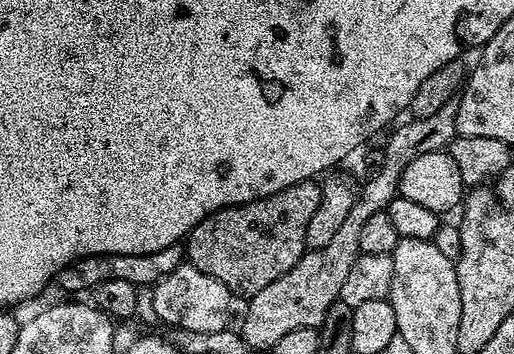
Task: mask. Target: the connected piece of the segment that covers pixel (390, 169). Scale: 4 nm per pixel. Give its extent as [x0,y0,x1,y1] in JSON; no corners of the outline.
[350,101,457,221]

